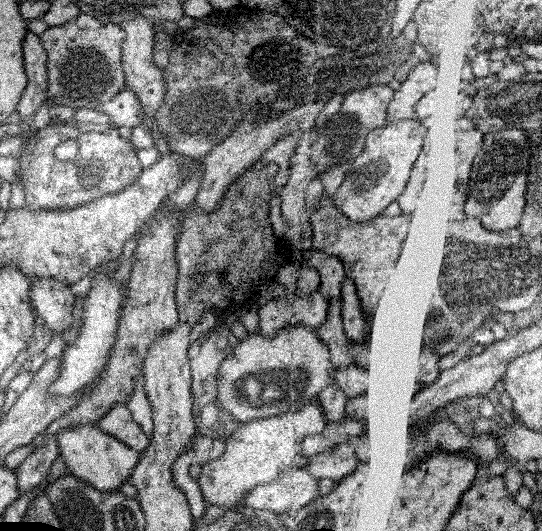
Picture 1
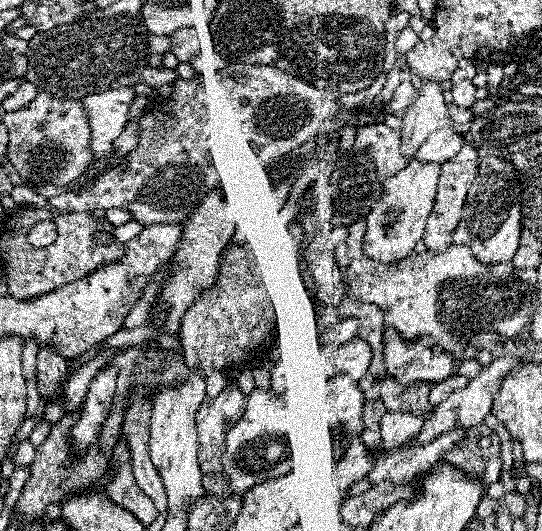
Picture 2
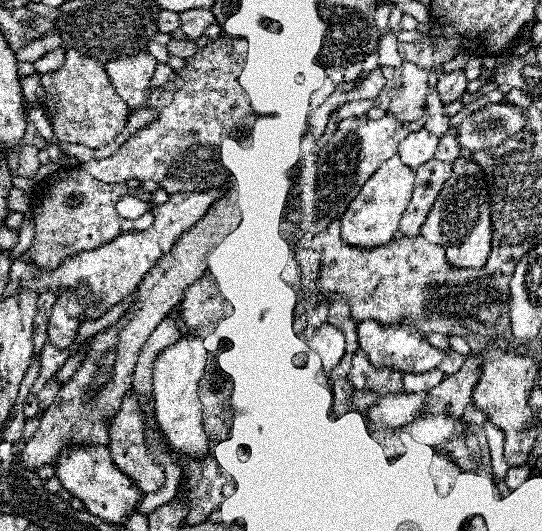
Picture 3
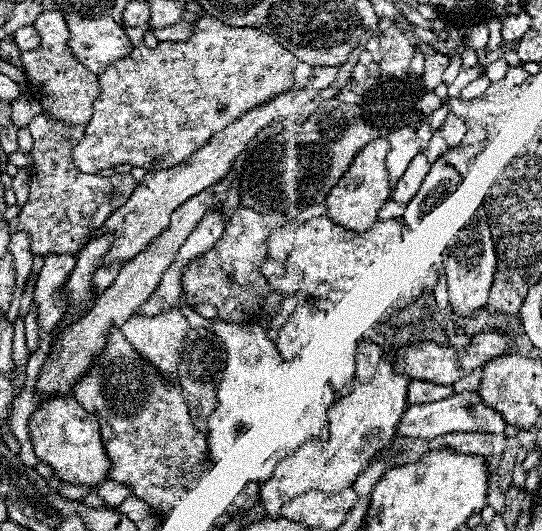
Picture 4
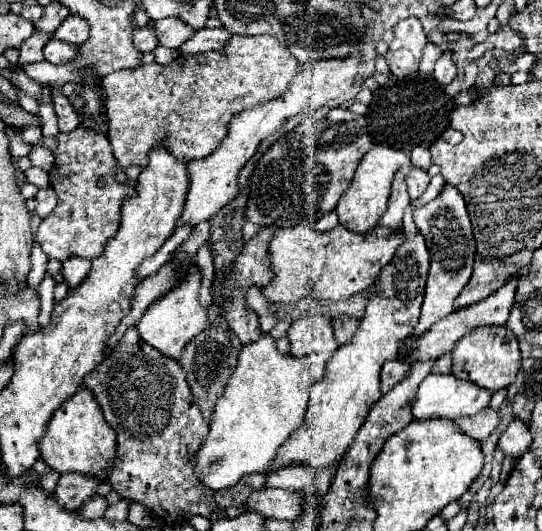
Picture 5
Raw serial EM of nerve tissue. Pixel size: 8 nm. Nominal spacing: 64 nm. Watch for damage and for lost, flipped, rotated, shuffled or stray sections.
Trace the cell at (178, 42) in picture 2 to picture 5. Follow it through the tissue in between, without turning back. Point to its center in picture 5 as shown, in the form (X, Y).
(170, 32)

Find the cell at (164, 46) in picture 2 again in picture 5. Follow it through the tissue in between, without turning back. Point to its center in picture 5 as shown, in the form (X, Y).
(145, 40)

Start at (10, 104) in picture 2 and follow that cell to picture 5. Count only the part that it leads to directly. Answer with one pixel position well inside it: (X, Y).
(56, 51)

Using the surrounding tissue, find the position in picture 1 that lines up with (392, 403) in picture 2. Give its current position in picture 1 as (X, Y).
(350, 357)

